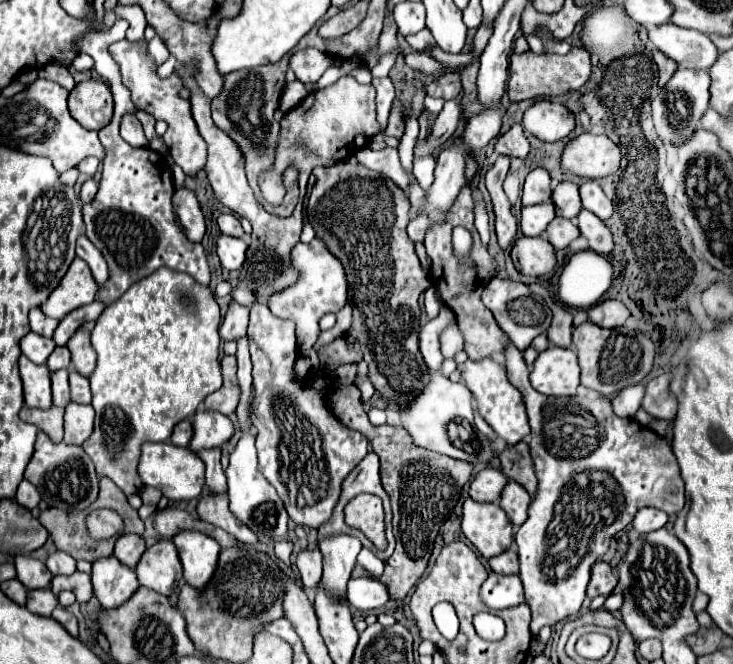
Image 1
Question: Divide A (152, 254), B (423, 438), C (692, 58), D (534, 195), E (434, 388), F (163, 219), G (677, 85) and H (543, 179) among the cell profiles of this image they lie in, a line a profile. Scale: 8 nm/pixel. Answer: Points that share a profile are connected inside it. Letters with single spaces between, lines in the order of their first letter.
A F
B E
C
D H
G

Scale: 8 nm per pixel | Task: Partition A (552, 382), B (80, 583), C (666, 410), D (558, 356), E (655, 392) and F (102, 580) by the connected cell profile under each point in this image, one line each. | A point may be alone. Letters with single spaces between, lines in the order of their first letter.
A D
B
C E
F

